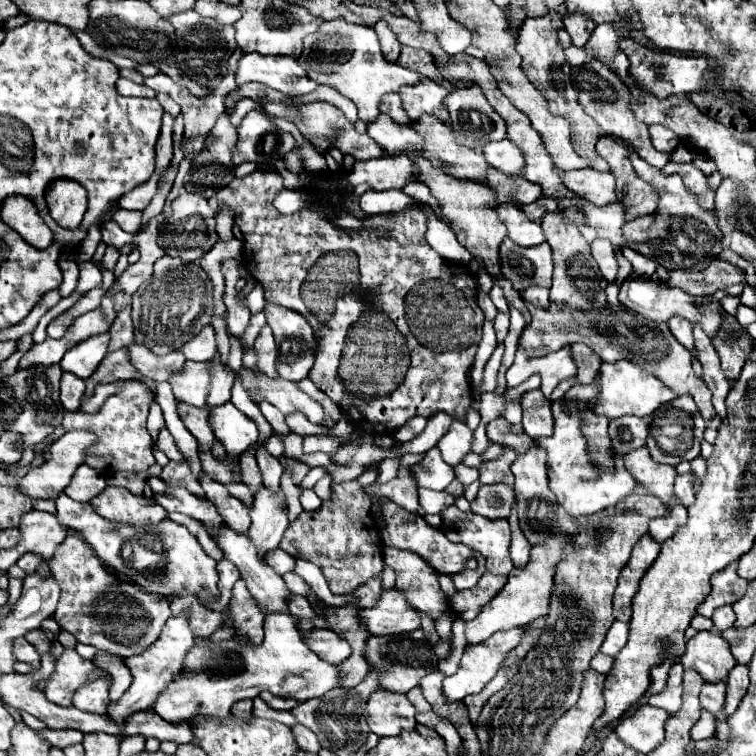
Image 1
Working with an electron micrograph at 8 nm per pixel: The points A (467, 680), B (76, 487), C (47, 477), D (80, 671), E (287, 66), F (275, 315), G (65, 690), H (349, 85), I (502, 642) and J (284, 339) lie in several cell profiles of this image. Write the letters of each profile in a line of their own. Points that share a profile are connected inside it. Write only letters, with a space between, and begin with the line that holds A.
A I
B
C
D G
E
F J
H

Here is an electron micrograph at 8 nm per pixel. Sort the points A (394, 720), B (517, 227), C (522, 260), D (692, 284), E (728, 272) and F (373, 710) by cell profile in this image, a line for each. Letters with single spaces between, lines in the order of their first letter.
A F
B
C
D E

